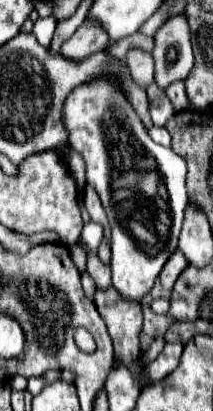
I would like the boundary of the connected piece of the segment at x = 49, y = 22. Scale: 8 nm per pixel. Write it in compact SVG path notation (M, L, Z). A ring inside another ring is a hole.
M53 16L39 18L39 20L35 22L33 34L35 34L35 38L37 38L37 42L39 42L41 46L47 48L47 46L51 44L51 36L53 36L53 32L55 32L55 18L53 18Z

